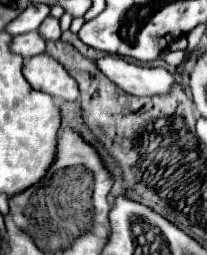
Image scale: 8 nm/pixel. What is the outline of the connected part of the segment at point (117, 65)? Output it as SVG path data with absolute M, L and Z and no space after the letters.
M115 55L93 59L93 63L109 81L131 95L143 97L167 93L173 83L173 75L165 67L143 67Z

